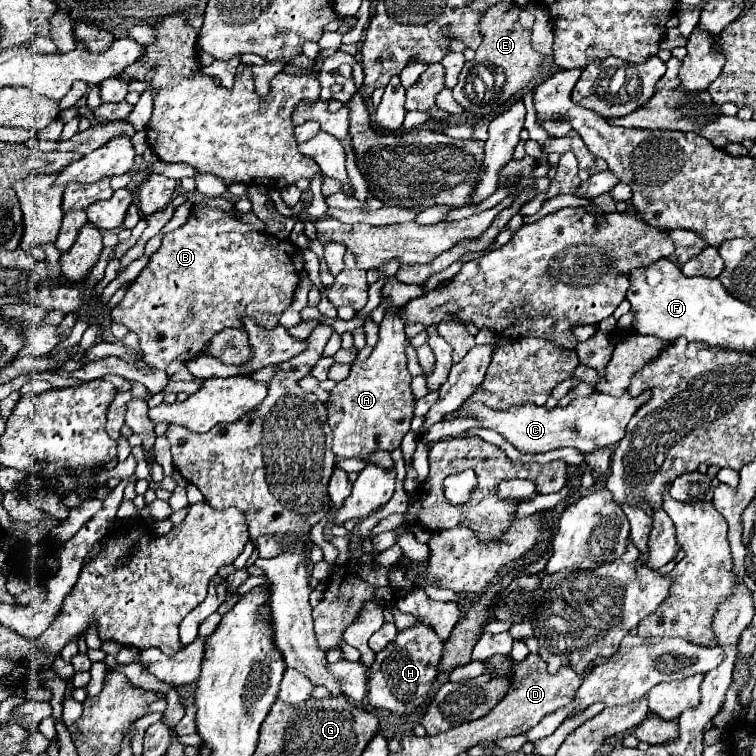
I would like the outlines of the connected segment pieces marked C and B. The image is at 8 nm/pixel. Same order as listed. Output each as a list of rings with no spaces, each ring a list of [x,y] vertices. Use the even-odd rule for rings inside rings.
[[[595,393],[595,397],[575,399],[567,407],[553,407],[553,409],[537,407],[533,401],[511,405],[507,409],[491,409],[483,403],[463,403],[455,419],[435,423],[435,427],[431,427],[427,435],[423,435],[423,441],[437,443],[447,437],[467,435],[469,429],[477,427],[477,429],[497,431],[521,453],[545,453],[563,447],[575,447],[581,453],[591,453],[601,447],[617,445],[623,439],[625,427],[631,421],[631,415],[635,413],[635,407],[639,407],[641,401],[643,399],[631,399],[631,395],[627,393],[619,399],[605,393]]]
[[[222,197],[208,198],[194,207],[193,215],[189,217],[189,221],[187,221],[183,227],[179,227],[179,229],[173,231],[173,233],[163,235],[161,247],[157,249],[157,253],[151,255],[149,265],[141,271],[141,275],[129,285],[129,289],[127,289],[123,301],[111,311],[111,317],[113,317],[117,323],[123,323],[125,327],[129,327],[129,331],[135,331],[135,333],[139,335],[139,347],[141,347],[141,351],[143,351],[143,361],[145,361],[145,363],[151,363],[151,367],[155,367],[155,369],[167,369],[167,365],[169,365],[173,359],[189,361],[189,359],[197,357],[197,355],[203,351],[203,347],[209,343],[209,339],[211,339],[215,333],[223,331],[225,327],[239,327],[239,329],[243,329],[243,327],[241,327],[241,317],[251,317],[251,319],[255,319],[257,323],[261,323],[261,325],[265,325],[265,327],[275,327],[277,321],[279,321],[281,311],[285,311],[285,309],[291,305],[291,301],[293,301],[293,293],[295,293],[295,289],[297,289],[297,285],[299,285],[299,275],[301,275],[301,271],[303,271],[303,255],[301,255],[299,249],[293,247],[293,243],[289,243],[289,241],[279,241],[279,239],[275,239],[273,235],[261,233],[261,231],[257,231],[255,227],[251,227],[251,225],[239,221],[234,214],[234,202]]]

